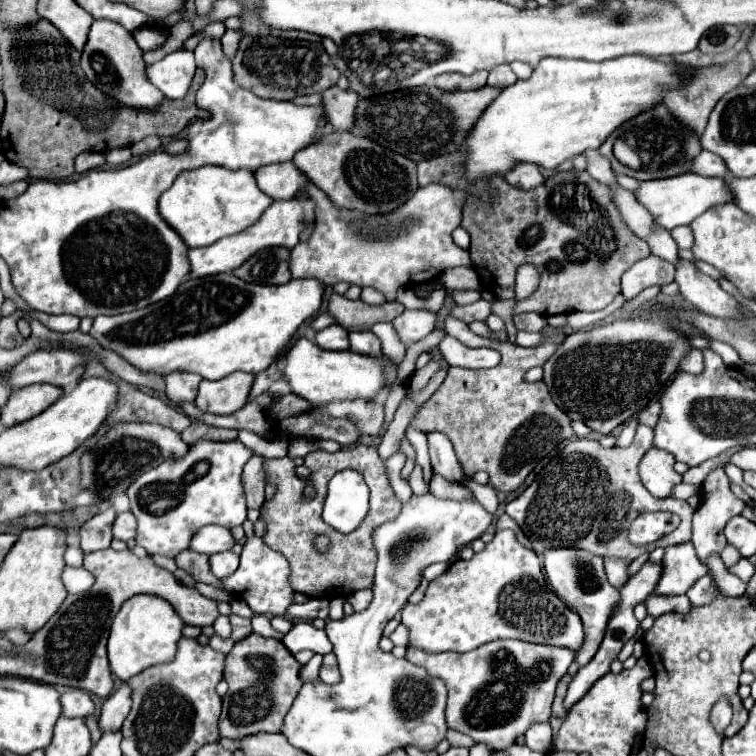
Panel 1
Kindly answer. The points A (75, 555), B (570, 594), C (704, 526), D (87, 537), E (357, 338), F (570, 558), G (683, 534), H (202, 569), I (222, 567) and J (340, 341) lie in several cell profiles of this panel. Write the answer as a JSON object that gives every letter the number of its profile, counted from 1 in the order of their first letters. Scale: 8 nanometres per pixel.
{"A":1,"B":2,"C":3,"D":4,"E":5,"F":2,"G":6,"H":7,"I":8,"J":9}

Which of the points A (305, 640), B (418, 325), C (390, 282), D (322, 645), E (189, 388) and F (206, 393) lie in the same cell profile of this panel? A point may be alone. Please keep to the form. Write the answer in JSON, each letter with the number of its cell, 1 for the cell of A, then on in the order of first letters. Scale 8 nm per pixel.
{"A":1,"B":2,"C":3,"D":1,"E":4,"F":5}

